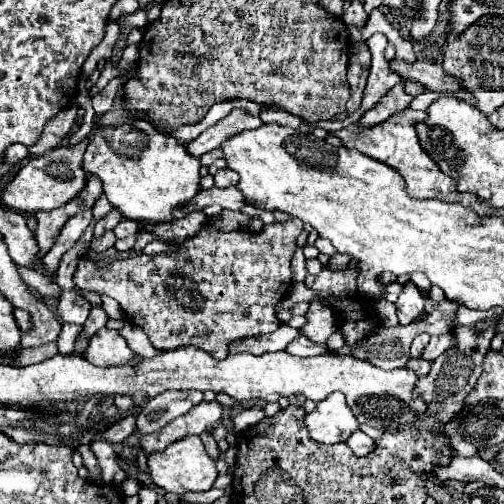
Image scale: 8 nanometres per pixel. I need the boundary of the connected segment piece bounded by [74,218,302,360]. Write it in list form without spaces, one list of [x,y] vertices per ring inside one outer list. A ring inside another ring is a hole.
[[[298,218],[288,222],[274,222],[256,234],[246,230],[222,232],[210,224],[204,224],[194,238],[182,242],[182,248],[176,254],[142,254],[126,260],[116,260],[106,268],[100,268],[96,260],[80,258],[74,282],[82,292],[96,292],[100,296],[104,294],[114,298],[122,306],[128,322],[140,326],[148,334],[154,348],[168,351],[180,346],[196,346],[215,359],[223,360],[228,355],[230,342],[268,334],[280,326],[274,308],[282,300],[284,292],[288,292],[286,282],[292,282],[290,260],[300,232],[302,222]]]

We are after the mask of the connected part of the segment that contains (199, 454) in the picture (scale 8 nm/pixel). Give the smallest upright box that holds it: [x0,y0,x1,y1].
[148,436,218,494]

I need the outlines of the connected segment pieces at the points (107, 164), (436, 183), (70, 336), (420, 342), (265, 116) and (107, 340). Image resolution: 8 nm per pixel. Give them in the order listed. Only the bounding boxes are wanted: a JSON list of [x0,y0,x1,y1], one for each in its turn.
[[82,106,200,222],[334,110,496,216],[57,323,82,355],[410,332,430,358],[260,108,302,128],[84,328,140,366]]

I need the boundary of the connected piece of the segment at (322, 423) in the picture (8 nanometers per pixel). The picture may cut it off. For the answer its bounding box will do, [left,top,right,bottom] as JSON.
[304,392,358,444]

